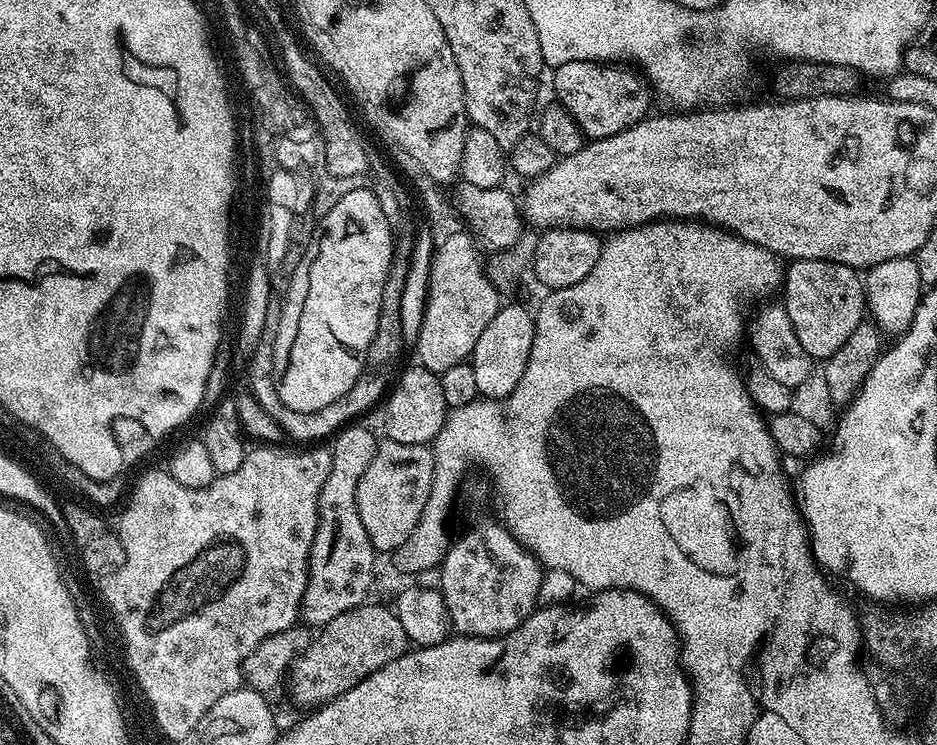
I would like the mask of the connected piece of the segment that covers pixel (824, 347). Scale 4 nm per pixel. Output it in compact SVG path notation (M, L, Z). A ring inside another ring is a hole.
M794 260L787 265L782 285L782 303L802 350L813 361L823 362L854 334L866 316L866 297L861 273L855 268L825 260Z

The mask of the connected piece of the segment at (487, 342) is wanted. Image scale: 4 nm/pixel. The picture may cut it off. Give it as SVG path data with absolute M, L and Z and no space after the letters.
M520 304L501 305L489 325L482 330L470 357L474 379L477 380L477 395L497 402L507 399L525 373L535 337L535 317L530 310L528 312Z

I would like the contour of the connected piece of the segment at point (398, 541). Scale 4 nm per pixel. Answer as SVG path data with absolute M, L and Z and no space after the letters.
M381 439L376 445L374 458L358 482L358 518L370 534L370 542L377 553L395 553L414 534L414 526L426 510L430 490L434 482L434 458L431 447L423 444L407 444Z

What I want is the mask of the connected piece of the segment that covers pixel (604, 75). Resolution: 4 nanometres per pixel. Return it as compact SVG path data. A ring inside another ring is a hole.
M575 60L558 66L551 73L552 88L556 91L555 99L578 122L578 126L584 132L589 141L605 140L630 126L634 126L639 120L649 115L648 96L650 88L643 75L639 71L631 72L631 67L621 66L616 62L601 62L598 60Z

